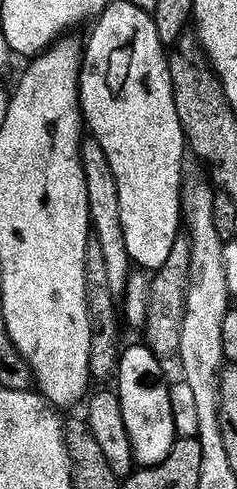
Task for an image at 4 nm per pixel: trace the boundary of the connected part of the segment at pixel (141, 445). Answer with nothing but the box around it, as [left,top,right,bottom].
[115,344,175,466]

